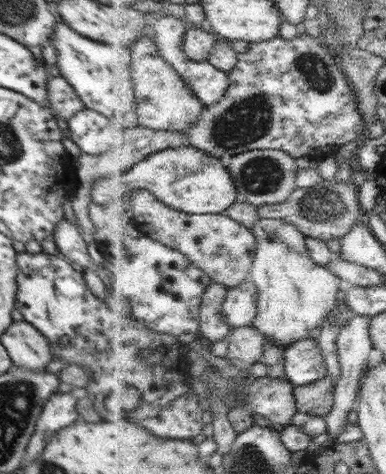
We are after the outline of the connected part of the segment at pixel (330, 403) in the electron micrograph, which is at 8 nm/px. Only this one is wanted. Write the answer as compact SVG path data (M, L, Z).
M329 374L326 378L319 380L318 383L296 386L295 393L299 412L309 412L327 418L335 407L337 384L332 375Z

